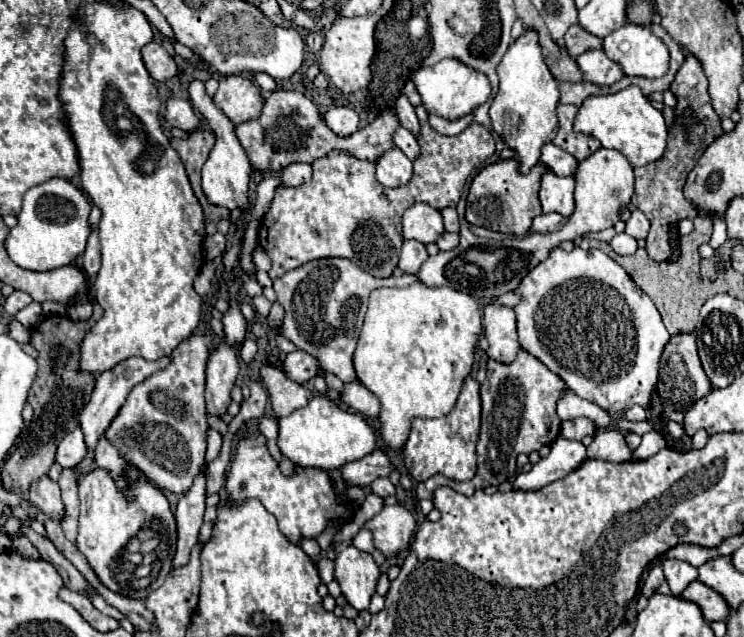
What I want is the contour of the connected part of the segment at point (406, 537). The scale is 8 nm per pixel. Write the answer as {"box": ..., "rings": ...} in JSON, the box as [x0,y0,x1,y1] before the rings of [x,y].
{"box":[365,504,415,556],"rings":[[[401,504],[383,506],[383,510],[365,524],[365,528],[373,532],[375,548],[381,550],[385,556],[393,556],[405,550],[411,542],[415,526],[415,518]]]}

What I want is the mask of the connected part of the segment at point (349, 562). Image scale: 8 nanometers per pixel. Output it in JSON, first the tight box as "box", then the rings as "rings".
{"box":[335,540,379,610],"rings":[[[351,540],[335,542],[335,580],[347,602],[357,610],[367,610],[369,600],[375,594],[379,578],[379,566],[369,552],[357,550]]]}

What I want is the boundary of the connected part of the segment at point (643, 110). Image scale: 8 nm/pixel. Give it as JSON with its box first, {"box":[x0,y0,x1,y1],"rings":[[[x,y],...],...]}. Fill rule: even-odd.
{"box":[575,86,667,166],"rings":[[[629,86],[609,96],[587,98],[579,108],[575,130],[585,136],[597,138],[603,148],[619,150],[631,166],[645,166],[659,160],[663,156],[667,140],[667,126],[661,110],[655,110],[637,86]]]}

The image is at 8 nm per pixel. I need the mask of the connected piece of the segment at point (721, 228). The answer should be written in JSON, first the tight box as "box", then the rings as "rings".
{"box":[709,216,727,250],"rings":[[[719,216],[719,218],[715,220],[715,226],[713,226],[713,234],[711,234],[709,246],[717,250],[717,248],[721,248],[721,246],[725,244],[725,240],[727,240],[727,226],[725,226],[725,220]]]}

